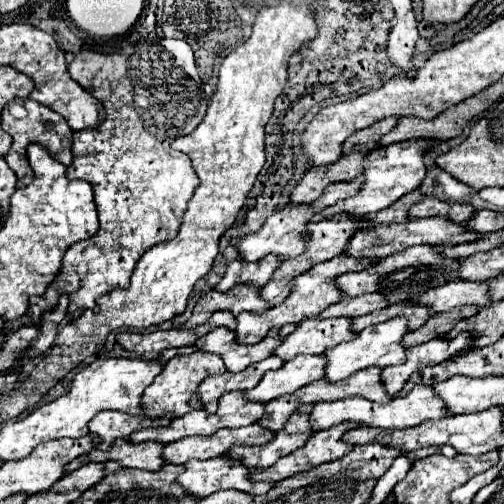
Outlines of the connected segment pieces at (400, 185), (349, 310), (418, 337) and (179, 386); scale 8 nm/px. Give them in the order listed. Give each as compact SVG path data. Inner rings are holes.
M420 138L420 140L408 140L408 142L398 142L398 144L388 144L388 146L382 146L382 148L376 148L374 152L370 152L368 158L364 158L362 190L356 196L352 196L348 200L342 200L340 204L326 208L324 216L346 214L350 218L362 218L366 214L388 208L390 204L394 204L404 194L416 190L426 176L424 154L428 150L432 150L432 146L434 146L434 140L422 140Z
M362 294L362 296L356 296L356 298L346 298L346 300L340 300L338 304L332 304L328 306L320 318L334 318L334 316L364 316L364 314L370 314L374 310L380 310L380 308L386 308L388 306L388 298L384 294Z
M460 306L456 310L450 310L450 312L440 312L440 314L432 314L432 320L428 320L428 324L424 324L422 328L414 330L414 332L408 332L404 336L404 346L410 348L410 346L418 346L422 342L428 342L428 340L434 340L438 336L444 336L446 332L450 332L454 328L456 322L464 320L464 318L470 318L478 312L480 308L476 306Z
M198 350L188 356L174 356L172 360L168 360L164 370L156 376L152 386L146 388L146 394L142 400L142 410L144 410L144 414L148 414L152 418L158 418L168 412L172 412L176 416L184 416L186 412L200 410L202 408L202 402L198 398L200 382L210 374L224 374L224 372L226 372L224 362L220 360L220 356L216 356L212 352ZM160 390L164 390L164 392L160 392Z

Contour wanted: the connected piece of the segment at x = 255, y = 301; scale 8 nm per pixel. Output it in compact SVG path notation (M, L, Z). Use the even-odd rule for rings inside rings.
M238 284L234 288L230 288L228 292L208 292L196 306L192 312L192 318L184 324L186 328L196 328L200 324L204 324L214 312L218 310L230 310L234 312L234 316L238 316L240 312L266 312L268 308L272 308L270 302L264 302L264 298L260 296L260 288L256 288L254 284Z

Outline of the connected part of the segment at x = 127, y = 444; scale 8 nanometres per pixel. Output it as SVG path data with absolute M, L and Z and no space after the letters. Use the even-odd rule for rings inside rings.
M116 440L110 450L92 450L88 454L90 462L108 462L118 460L124 468L140 468L140 470L160 470L166 462L162 458L164 444L160 442L140 442L132 444L130 440Z

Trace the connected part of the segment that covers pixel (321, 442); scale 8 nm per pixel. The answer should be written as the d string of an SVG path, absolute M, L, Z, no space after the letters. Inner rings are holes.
M346 422L346 424L338 424L328 430L320 430L320 432L312 434L312 438L302 448L292 452L288 458L280 458L274 466L270 466L266 470L258 470L256 474L252 474L252 480L280 482L298 472L306 472L324 462L342 458L344 454L348 454L354 448L352 444L346 444L342 440L342 436L344 436L344 432L358 428L358 426L360 424L356 424L356 422Z

